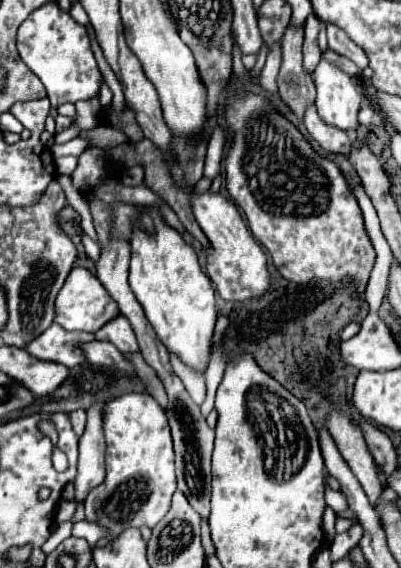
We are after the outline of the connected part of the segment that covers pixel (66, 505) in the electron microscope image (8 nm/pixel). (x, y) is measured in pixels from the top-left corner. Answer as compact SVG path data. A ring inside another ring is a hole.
M61 499L61 501L57 503L57 523L71 519L71 517L73 517L73 511L75 511L75 501Z

